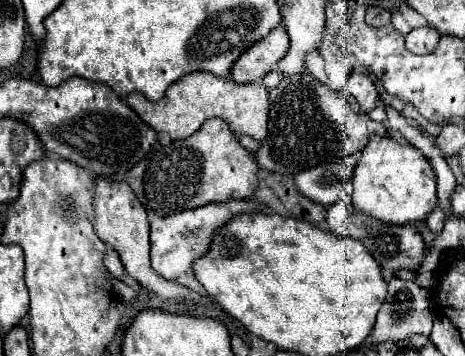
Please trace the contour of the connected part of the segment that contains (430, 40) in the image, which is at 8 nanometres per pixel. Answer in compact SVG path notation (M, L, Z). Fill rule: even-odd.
M416 28L406 36L406 48L414 54L432 54L440 34L432 28Z

